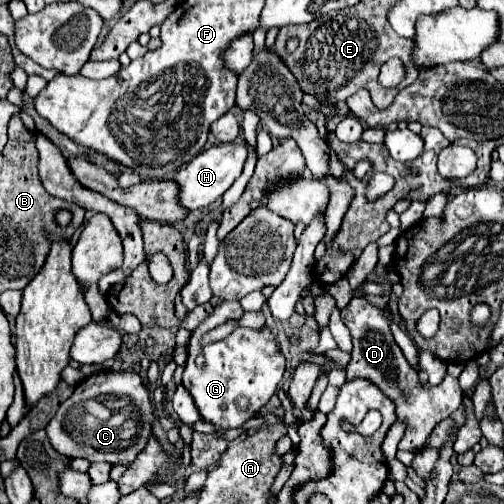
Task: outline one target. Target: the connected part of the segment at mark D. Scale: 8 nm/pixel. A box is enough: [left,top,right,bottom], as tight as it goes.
[342,294,462,450]

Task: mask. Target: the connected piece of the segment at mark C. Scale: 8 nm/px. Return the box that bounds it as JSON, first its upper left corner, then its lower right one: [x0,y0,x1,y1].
[46,370,156,464]

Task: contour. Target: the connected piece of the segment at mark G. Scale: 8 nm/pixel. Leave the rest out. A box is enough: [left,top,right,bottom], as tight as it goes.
[182,302,286,428]

